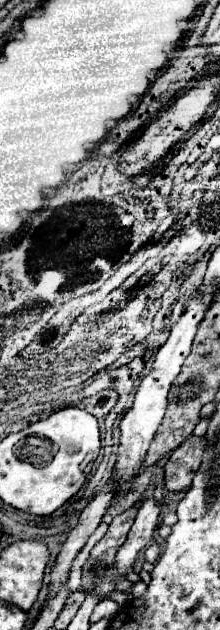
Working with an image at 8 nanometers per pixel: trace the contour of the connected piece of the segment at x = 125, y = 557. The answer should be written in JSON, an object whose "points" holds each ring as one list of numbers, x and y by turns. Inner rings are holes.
{"points":[[145,496,137,518,133,522,133,528,127,536,127,542,121,546,121,550,117,552,117,570,125,576,127,570,133,568,133,562,137,558,137,554,145,548,145,544,149,544,149,540,155,534,157,528,157,520,159,520,159,512,161,506,155,500,155,496]]}

